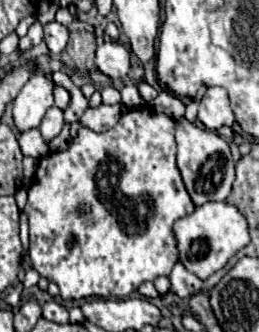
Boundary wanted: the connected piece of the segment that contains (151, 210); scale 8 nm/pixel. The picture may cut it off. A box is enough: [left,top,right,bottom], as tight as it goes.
[26,107,194,299]

